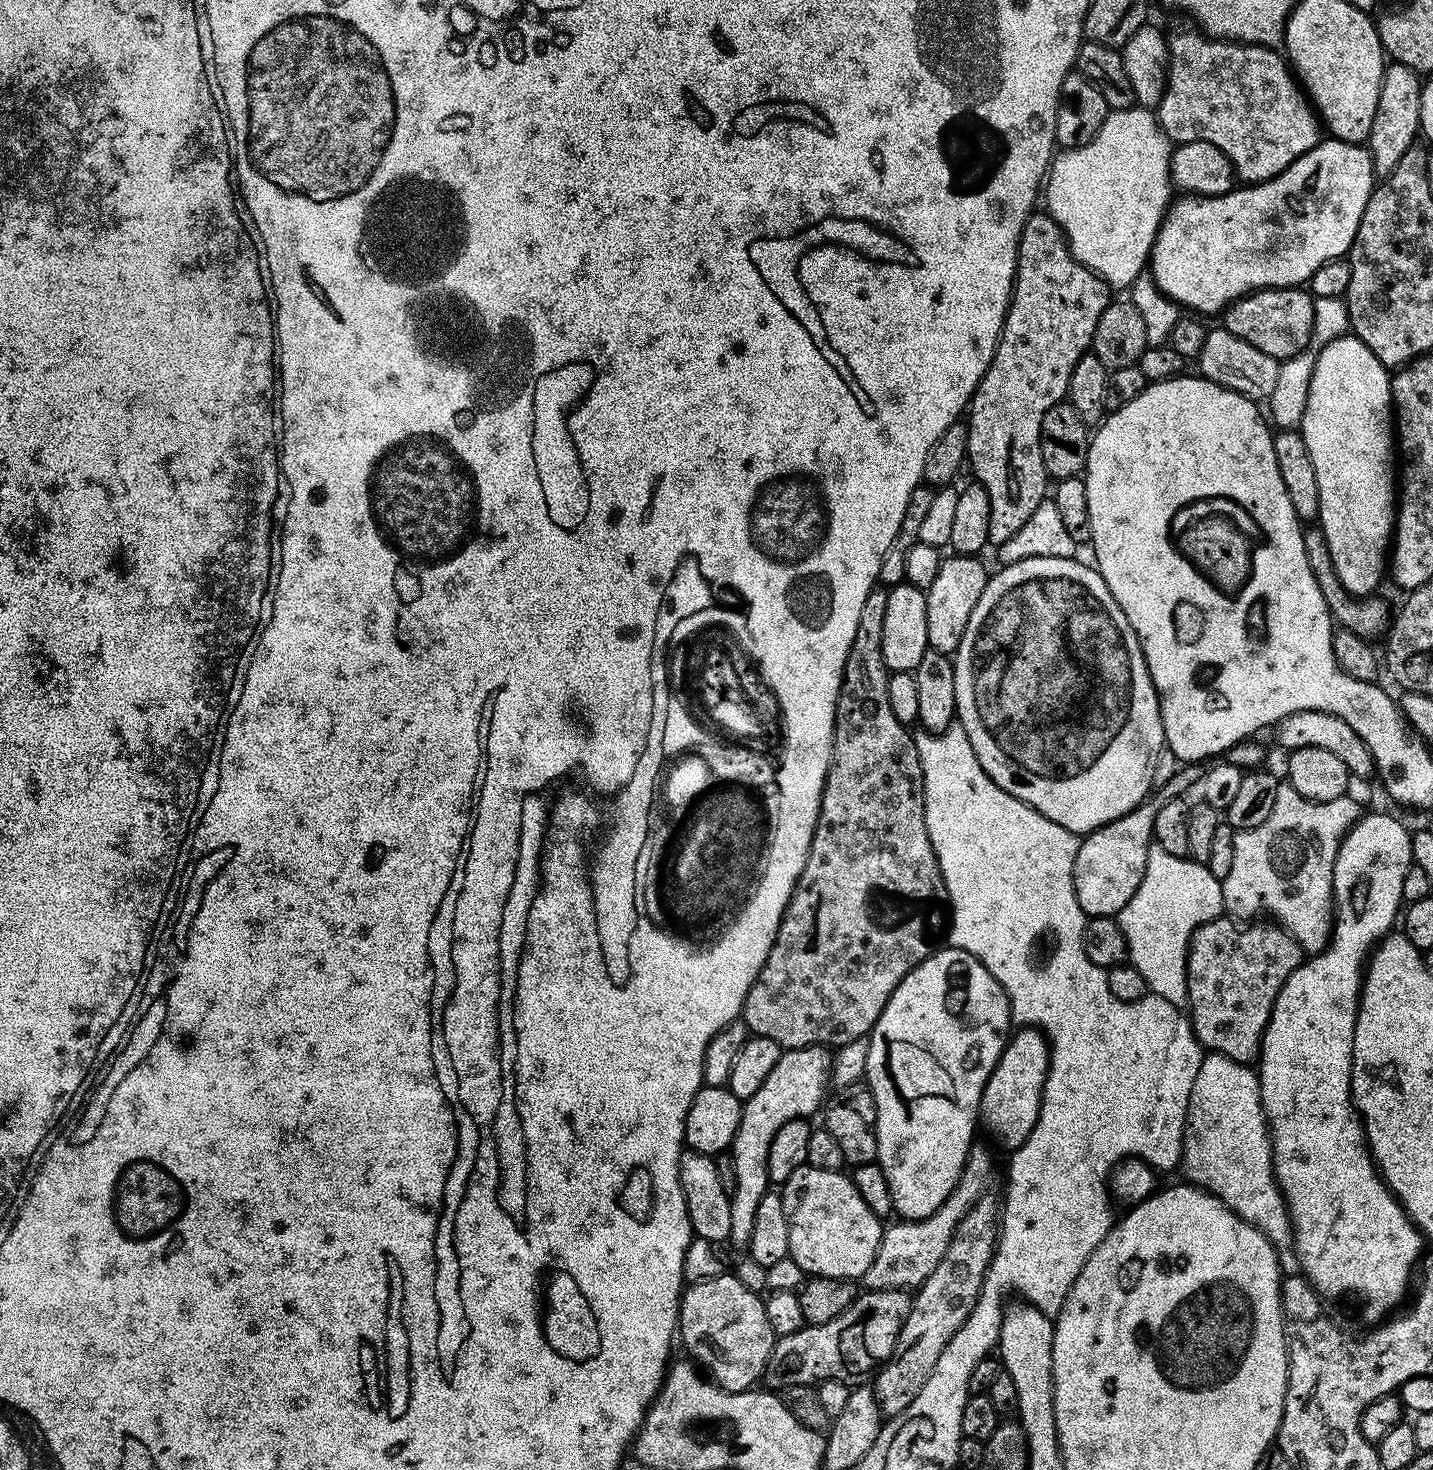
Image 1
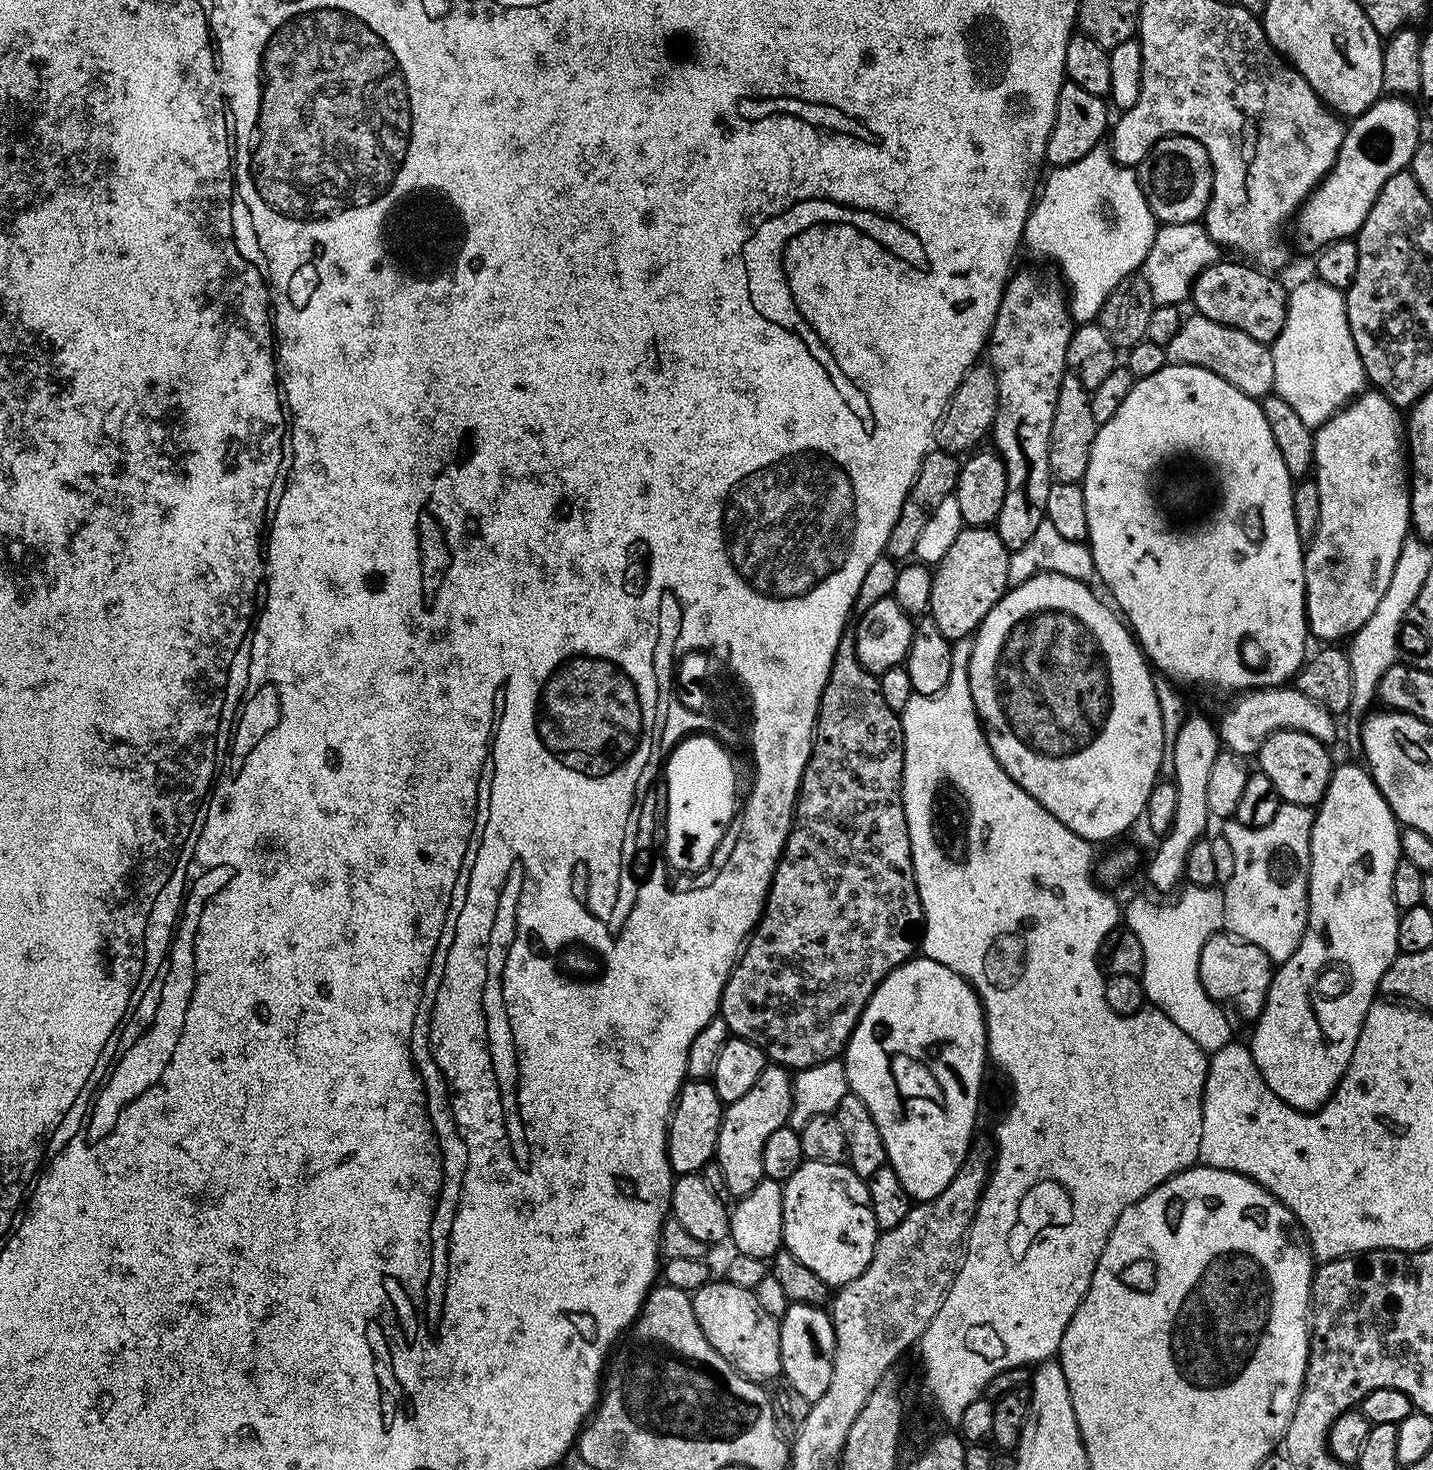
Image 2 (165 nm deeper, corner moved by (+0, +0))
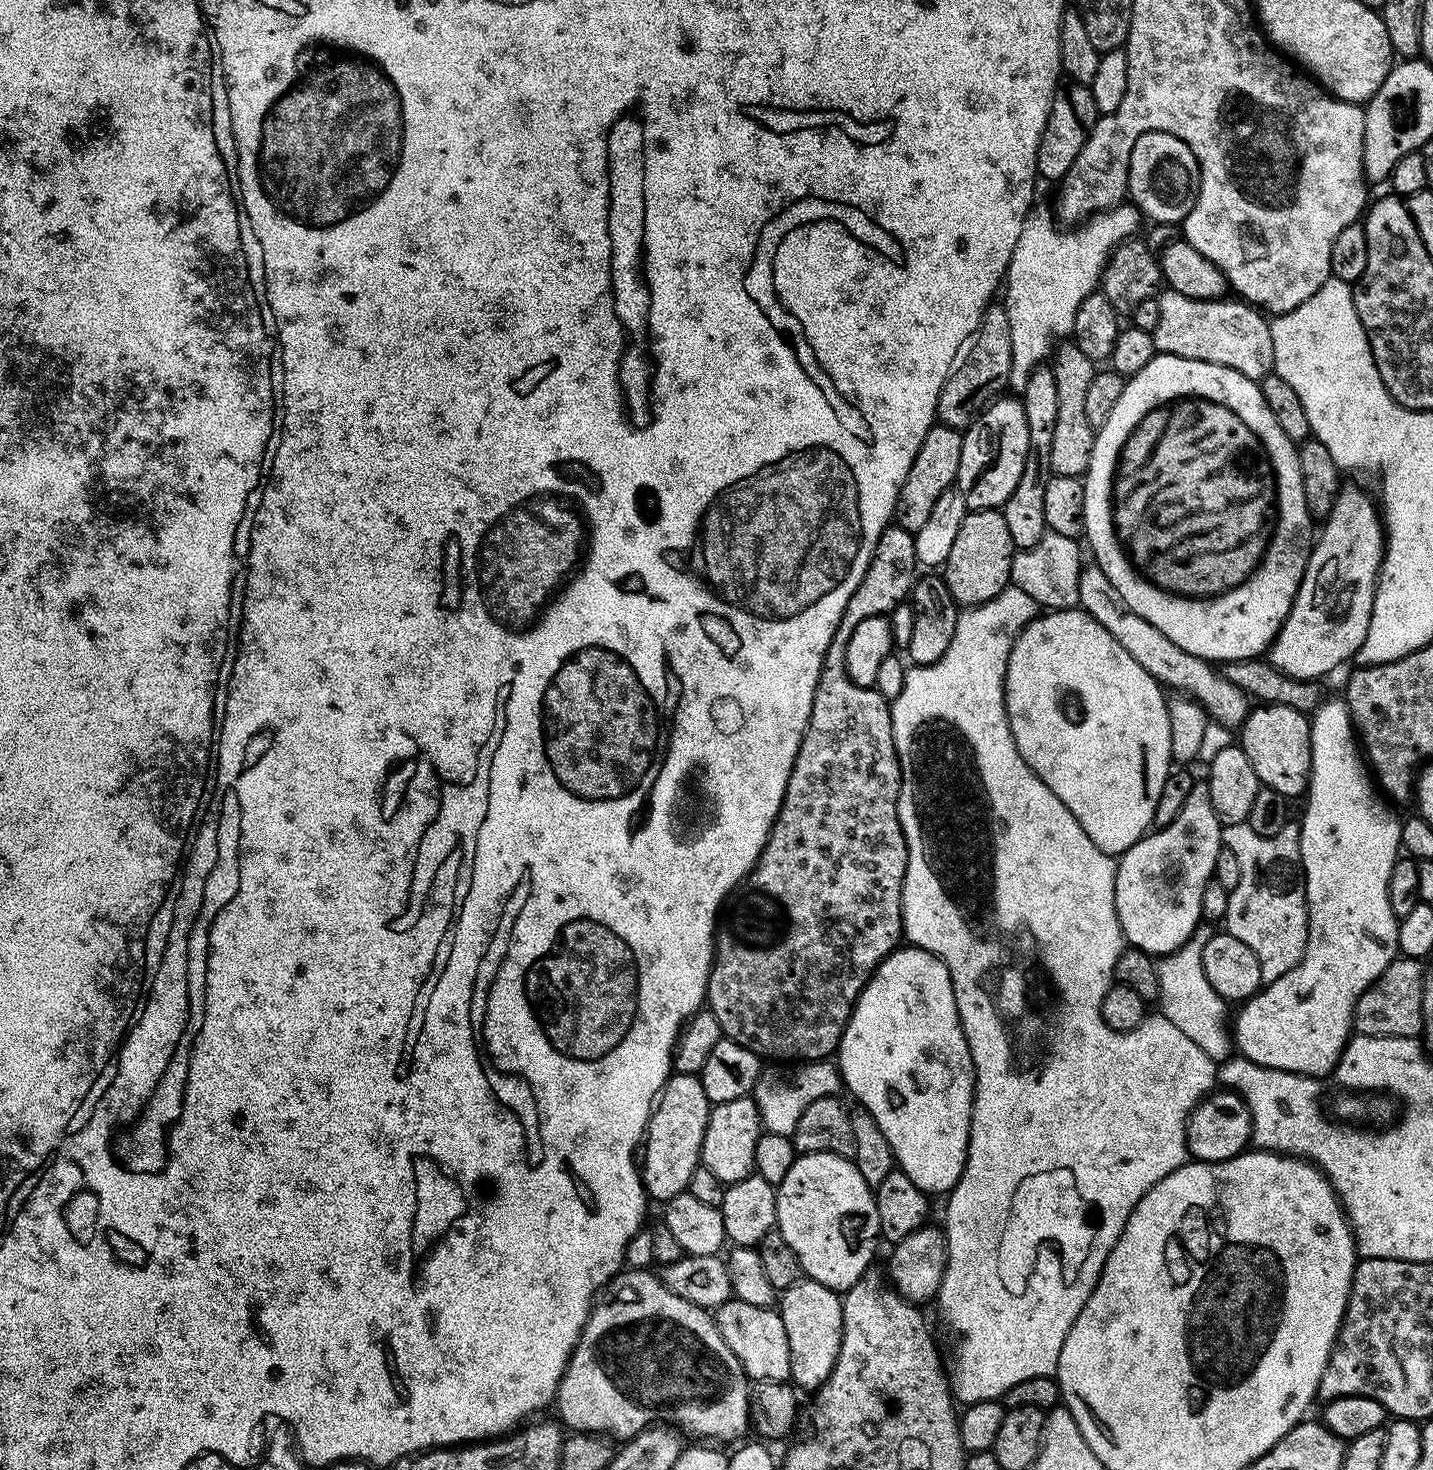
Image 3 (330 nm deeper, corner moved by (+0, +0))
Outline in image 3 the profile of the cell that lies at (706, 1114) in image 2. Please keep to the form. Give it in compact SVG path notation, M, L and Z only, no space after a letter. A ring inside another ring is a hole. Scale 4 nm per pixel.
M669 1075L653 1107L642 1141L644 1191L653 1201L666 1202L687 1189L690 1174L699 1166L702 1138L706 1134L710 1105L699 1075Z

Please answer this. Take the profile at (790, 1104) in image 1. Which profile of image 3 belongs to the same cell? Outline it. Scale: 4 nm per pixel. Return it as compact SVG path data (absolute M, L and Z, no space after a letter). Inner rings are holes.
M751 1095L734 1098L734 1102L722 1102L711 1105L708 1114L706 1134L702 1138L700 1162L711 1170L725 1186L742 1182L742 1178L753 1175L756 1171L754 1146L762 1135L762 1125L758 1106Z

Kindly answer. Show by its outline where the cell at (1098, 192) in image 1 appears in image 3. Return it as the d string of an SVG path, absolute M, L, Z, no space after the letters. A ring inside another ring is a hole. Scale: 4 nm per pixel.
M1128 202L1089 216L1075 230L1061 227L1051 207L1036 206L1029 212L1026 222L1022 222L1022 234L1018 234L1002 288L1006 318L1010 318L1013 381L1027 380L1035 368L1049 359L1056 341L1072 336L1078 306L1082 306L1091 292L1097 291L1113 248L1139 233L1136 231L1140 220L1140 209Z

